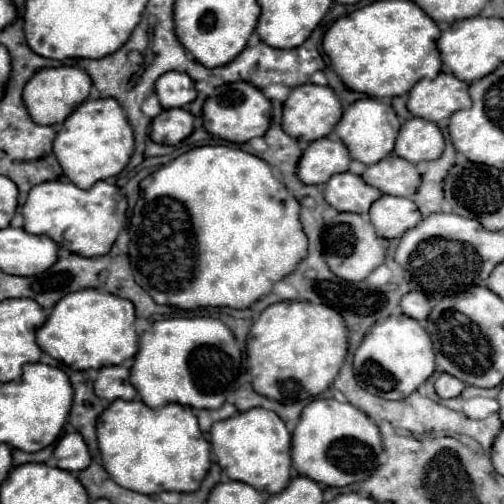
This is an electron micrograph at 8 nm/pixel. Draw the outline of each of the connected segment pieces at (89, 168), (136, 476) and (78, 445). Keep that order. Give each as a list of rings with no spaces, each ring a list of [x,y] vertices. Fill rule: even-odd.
[[[115,99],[85,101],[63,123],[63,129],[53,141],[53,153],[71,183],[79,189],[89,189],[97,181],[119,175],[133,153],[133,129]]]
[[[117,399],[99,415],[97,441],[103,467],[111,479],[145,495],[197,491],[211,467],[211,447],[197,425],[193,409],[175,403],[151,409],[139,399]]]
[[[77,431],[65,433],[57,441],[53,457],[57,459],[57,467],[59,469],[71,471],[71,473],[79,473],[79,471],[83,471],[91,463],[87,445],[85,445],[83,437]]]

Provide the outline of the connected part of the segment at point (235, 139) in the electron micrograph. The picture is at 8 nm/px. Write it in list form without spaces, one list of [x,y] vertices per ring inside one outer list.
[[[237,81],[215,89],[215,95],[209,97],[203,105],[203,125],[205,129],[231,143],[247,143],[253,137],[263,137],[271,123],[271,101],[263,95],[261,89],[251,83]]]

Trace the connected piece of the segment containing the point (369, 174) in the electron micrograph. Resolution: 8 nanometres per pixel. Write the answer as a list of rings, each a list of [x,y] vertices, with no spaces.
[[[395,155],[385,157],[383,161],[367,167],[361,177],[371,187],[377,187],[381,193],[399,197],[413,197],[421,181],[417,167]]]

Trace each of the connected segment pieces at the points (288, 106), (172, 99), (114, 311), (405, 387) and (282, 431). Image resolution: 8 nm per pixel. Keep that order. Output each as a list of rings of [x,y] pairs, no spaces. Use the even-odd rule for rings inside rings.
[[[299,85],[299,87],[291,89],[291,93],[283,105],[283,131],[295,139],[311,143],[321,137],[327,137],[333,131],[333,127],[339,123],[341,113],[343,113],[341,101],[337,99],[337,95],[331,87]]]
[[[169,71],[161,75],[155,83],[155,93],[161,101],[161,107],[165,109],[185,107],[197,97],[193,79],[187,73],[179,73],[179,71]]]
[[[81,289],[65,295],[53,307],[49,319],[37,333],[37,345],[75,371],[101,369],[121,365],[137,353],[137,333],[133,327],[135,309],[131,301],[97,289]]]
[[[407,315],[387,317],[383,323],[375,323],[365,335],[363,343],[355,351],[353,367],[359,385],[371,395],[381,399],[403,399],[435,371],[435,353],[429,333],[419,325],[419,321]]]
[[[257,407],[217,421],[211,427],[211,447],[229,479],[243,481],[257,491],[281,493],[291,479],[291,433],[273,411]]]

